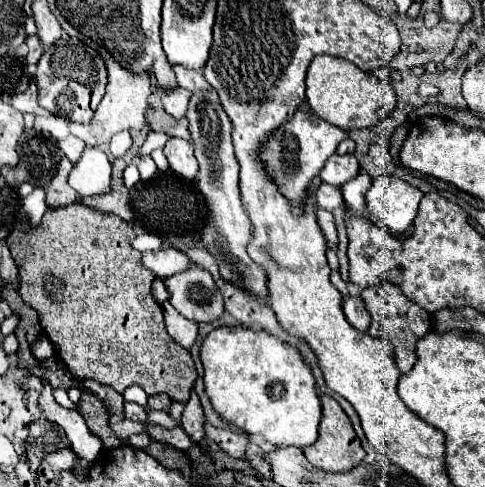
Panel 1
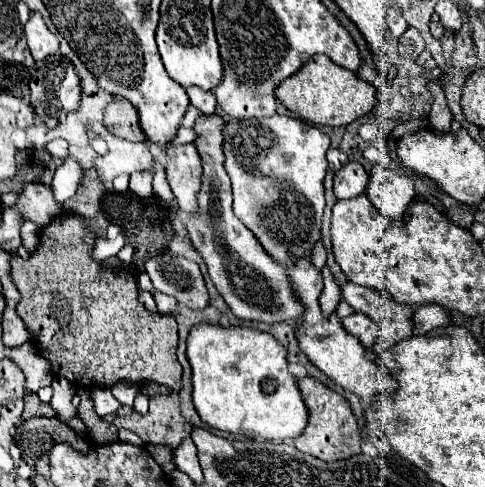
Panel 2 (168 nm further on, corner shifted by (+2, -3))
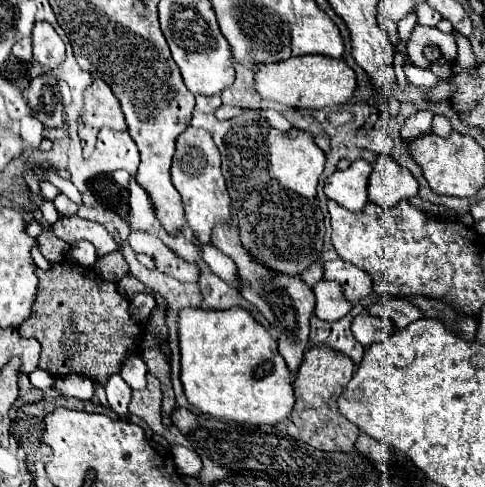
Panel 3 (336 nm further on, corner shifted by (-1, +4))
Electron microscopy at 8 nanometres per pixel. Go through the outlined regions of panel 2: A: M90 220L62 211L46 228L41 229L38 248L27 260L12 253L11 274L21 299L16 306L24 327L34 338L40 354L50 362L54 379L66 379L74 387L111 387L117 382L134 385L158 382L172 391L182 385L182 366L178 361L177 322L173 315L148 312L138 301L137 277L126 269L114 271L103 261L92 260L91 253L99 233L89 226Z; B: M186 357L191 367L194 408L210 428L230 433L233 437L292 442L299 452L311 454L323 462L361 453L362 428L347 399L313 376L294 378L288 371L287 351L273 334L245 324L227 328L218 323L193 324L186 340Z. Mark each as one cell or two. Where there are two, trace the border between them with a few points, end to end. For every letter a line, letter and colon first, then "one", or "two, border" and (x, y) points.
A: one
B: two, border (297, 380), (297, 388), (307, 410), (307, 423), (292, 442)

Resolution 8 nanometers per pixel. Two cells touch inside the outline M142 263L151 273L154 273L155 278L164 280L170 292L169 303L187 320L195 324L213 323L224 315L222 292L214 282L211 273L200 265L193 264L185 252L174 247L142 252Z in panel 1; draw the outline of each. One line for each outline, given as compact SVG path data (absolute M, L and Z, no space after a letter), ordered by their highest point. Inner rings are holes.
M163 247L160 251L142 252L144 267L157 279L167 279L185 272L193 265L185 252L174 247Z
M200 265L163 279L170 292L169 303L195 324L213 323L224 315L224 299L211 273Z

